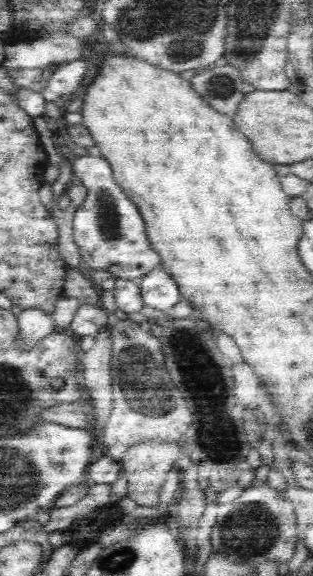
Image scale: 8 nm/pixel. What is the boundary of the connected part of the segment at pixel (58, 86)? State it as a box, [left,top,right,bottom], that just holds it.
[42,60,89,103]

